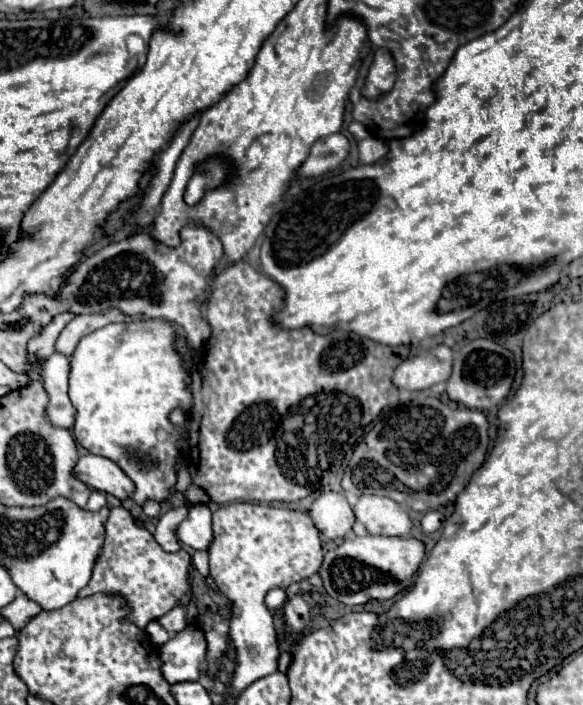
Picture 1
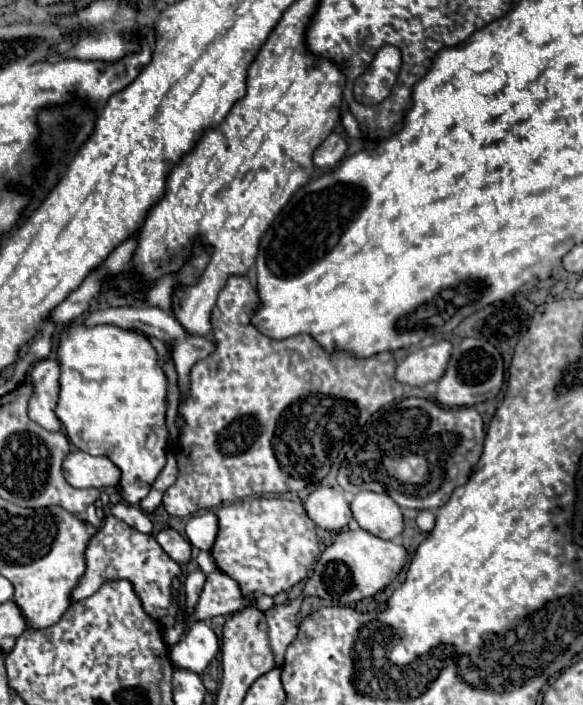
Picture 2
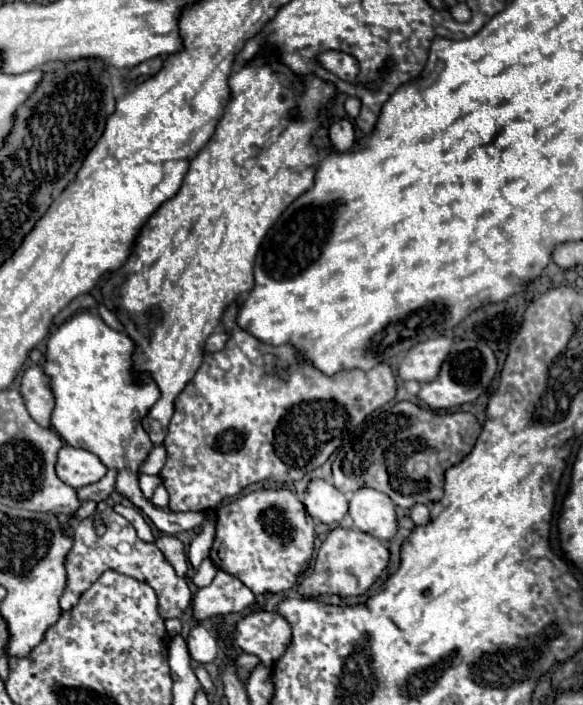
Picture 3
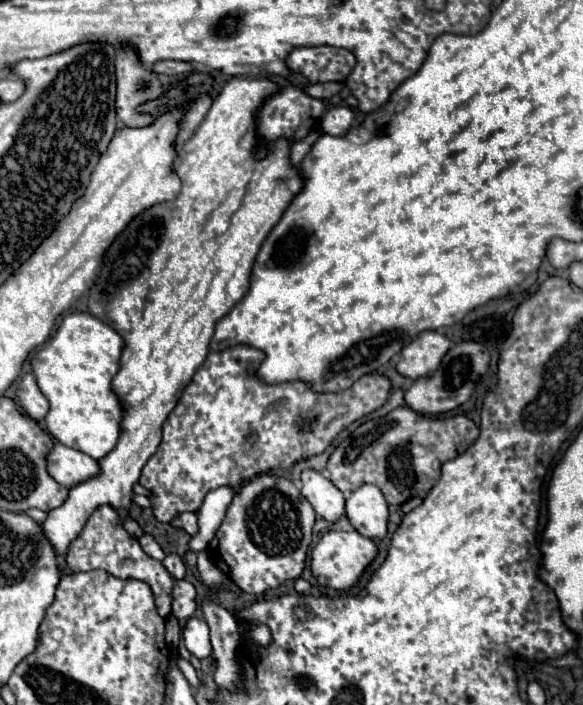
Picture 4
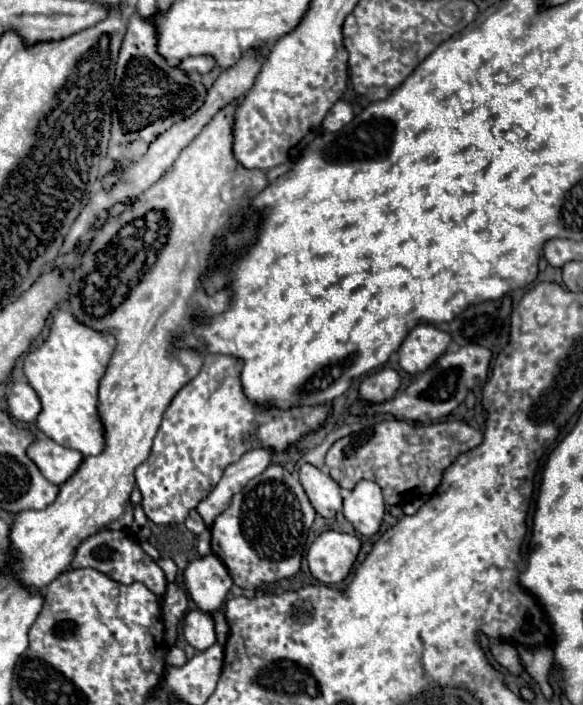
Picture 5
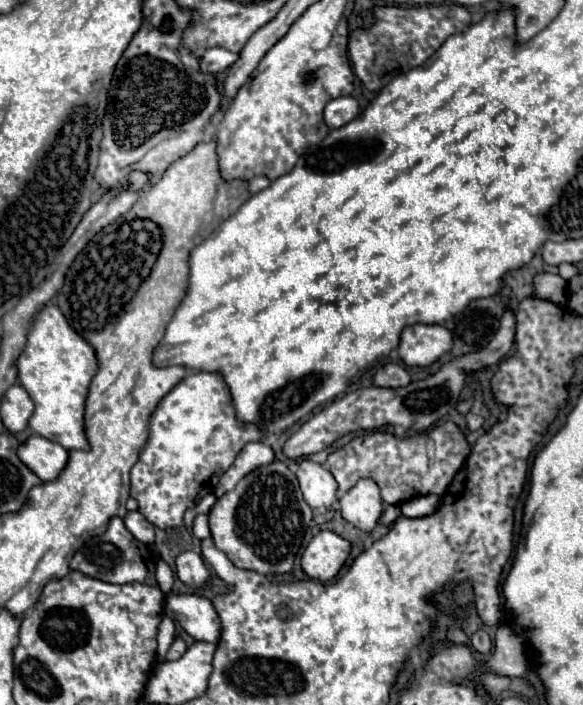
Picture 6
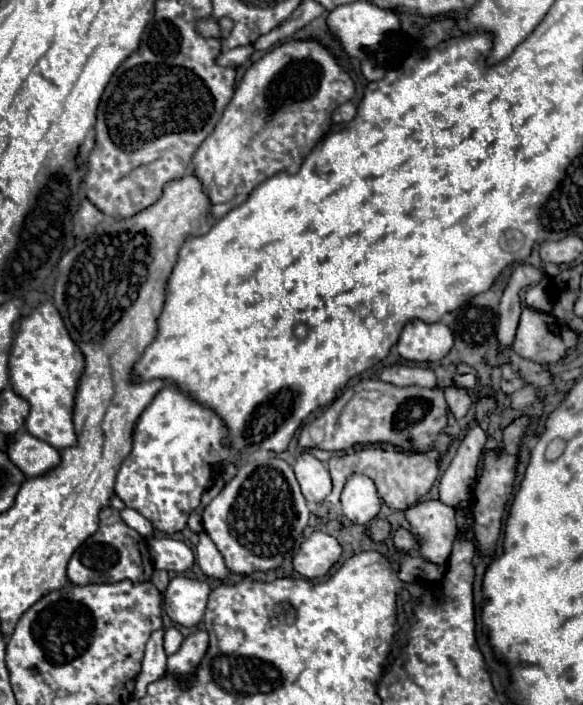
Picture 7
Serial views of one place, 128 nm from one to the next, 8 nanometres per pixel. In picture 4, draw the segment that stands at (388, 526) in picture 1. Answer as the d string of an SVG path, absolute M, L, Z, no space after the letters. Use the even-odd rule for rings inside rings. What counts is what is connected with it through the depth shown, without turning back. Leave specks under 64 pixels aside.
M374 484L352 492L346 500L346 516L362 536L384 538L388 534L388 502Z

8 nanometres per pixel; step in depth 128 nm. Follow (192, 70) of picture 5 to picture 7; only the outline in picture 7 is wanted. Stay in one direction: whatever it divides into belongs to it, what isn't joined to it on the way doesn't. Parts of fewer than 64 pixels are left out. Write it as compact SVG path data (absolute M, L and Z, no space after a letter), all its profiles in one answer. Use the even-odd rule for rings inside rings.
M238 46L238 48L232 48L232 50L222 50L218 54L218 58L216 58L216 64L230 66L230 68L238 68L250 56L252 56L252 46Z

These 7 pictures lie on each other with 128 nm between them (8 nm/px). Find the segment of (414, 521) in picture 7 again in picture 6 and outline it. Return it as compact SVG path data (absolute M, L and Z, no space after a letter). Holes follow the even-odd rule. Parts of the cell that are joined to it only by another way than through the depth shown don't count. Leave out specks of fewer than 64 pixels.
M428 494L428 496L418 496L418 498L410 500L410 502L404 502L400 506L400 510L408 518L420 518L420 516L432 514L438 508L438 504L440 504L440 496Z

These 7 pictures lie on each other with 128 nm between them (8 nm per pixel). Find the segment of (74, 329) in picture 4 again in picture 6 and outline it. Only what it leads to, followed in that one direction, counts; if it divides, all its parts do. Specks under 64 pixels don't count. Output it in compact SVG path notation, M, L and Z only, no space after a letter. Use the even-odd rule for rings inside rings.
M44 306L34 328L28 332L26 348L18 358L18 380L36 404L30 418L32 432L58 442L66 450L88 450L90 444L84 436L84 400L96 372L96 350L66 322L58 306Z

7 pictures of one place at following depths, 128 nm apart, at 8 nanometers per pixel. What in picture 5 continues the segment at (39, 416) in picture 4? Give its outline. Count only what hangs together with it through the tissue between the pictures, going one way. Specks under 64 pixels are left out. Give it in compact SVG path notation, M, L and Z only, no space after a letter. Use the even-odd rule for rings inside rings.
M18 380L12 384L10 396L8 396L8 412L18 422L34 422L42 412L40 398L26 380Z

